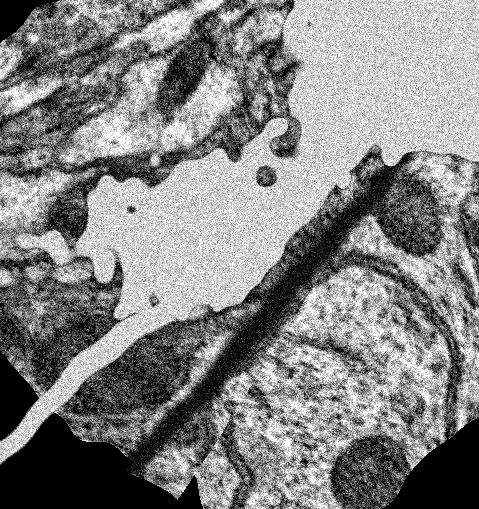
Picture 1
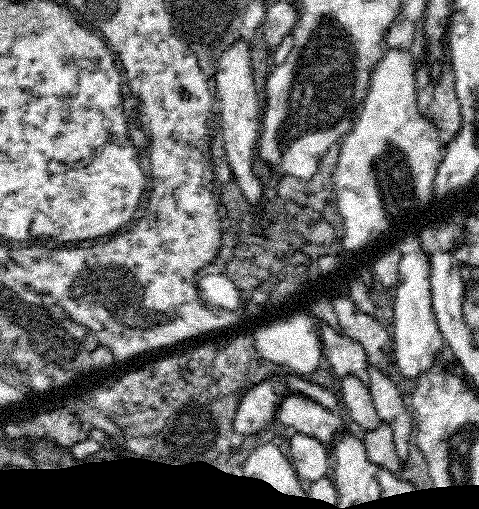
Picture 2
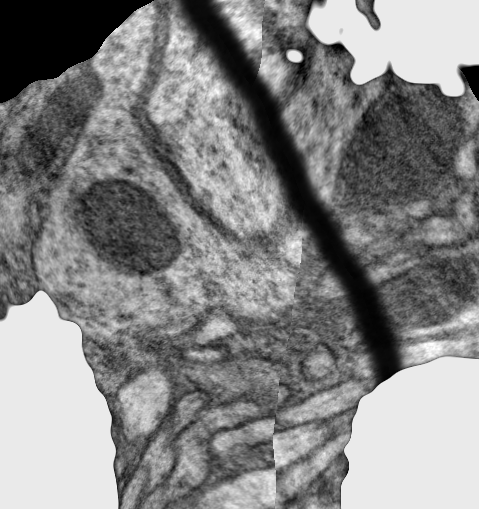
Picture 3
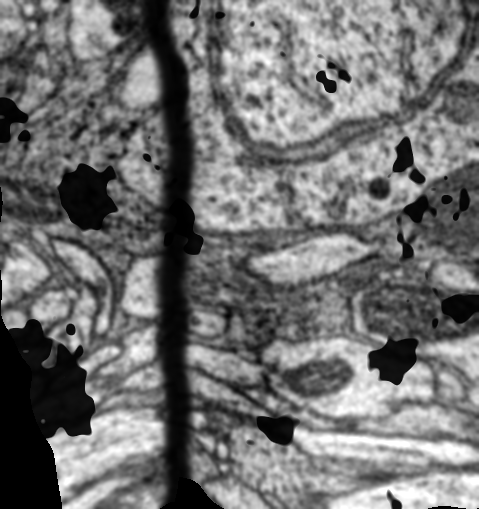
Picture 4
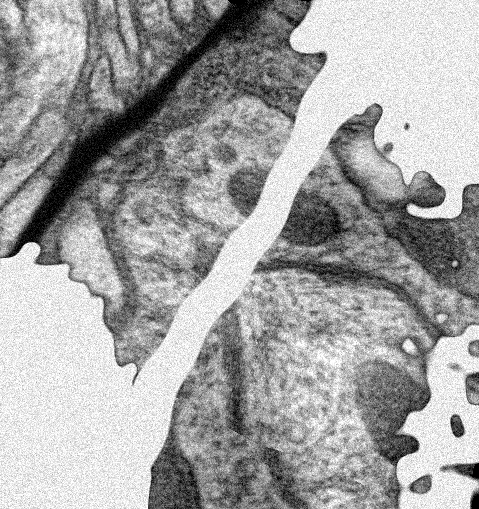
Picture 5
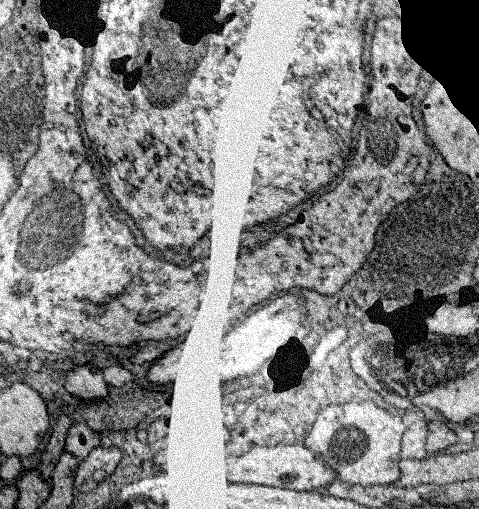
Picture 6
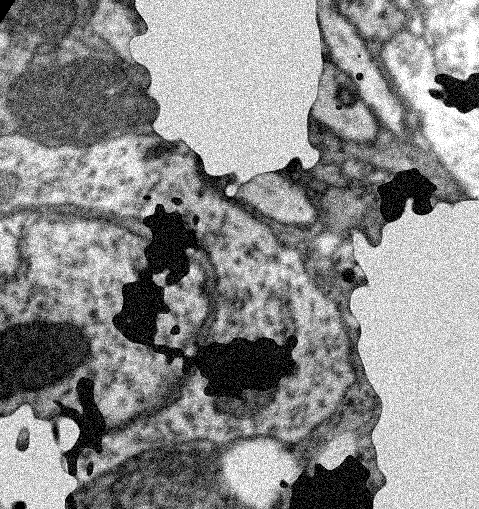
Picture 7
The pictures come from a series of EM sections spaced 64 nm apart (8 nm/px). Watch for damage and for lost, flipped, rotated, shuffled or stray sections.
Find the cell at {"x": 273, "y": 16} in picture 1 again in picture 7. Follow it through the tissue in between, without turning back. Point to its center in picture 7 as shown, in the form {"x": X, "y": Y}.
{"x": 329, "y": 93}

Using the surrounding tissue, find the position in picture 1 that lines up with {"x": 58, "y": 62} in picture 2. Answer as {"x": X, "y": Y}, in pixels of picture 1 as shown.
{"x": 274, "y": 414}

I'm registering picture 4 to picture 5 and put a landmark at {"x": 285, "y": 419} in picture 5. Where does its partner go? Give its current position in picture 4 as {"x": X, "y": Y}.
{"x": 362, "y": 74}

